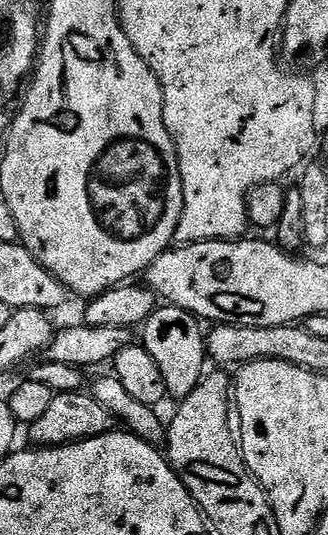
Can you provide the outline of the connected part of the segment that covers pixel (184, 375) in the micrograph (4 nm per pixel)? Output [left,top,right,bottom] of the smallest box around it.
[142,304,208,402]

